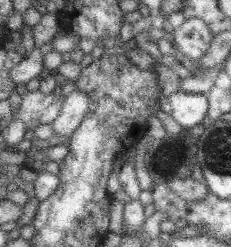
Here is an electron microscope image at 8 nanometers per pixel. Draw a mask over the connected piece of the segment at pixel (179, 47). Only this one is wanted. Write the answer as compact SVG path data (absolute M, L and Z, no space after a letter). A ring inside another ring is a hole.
M186 18L182 23L173 32L174 52L189 61L197 61L207 52L213 36L200 18Z

